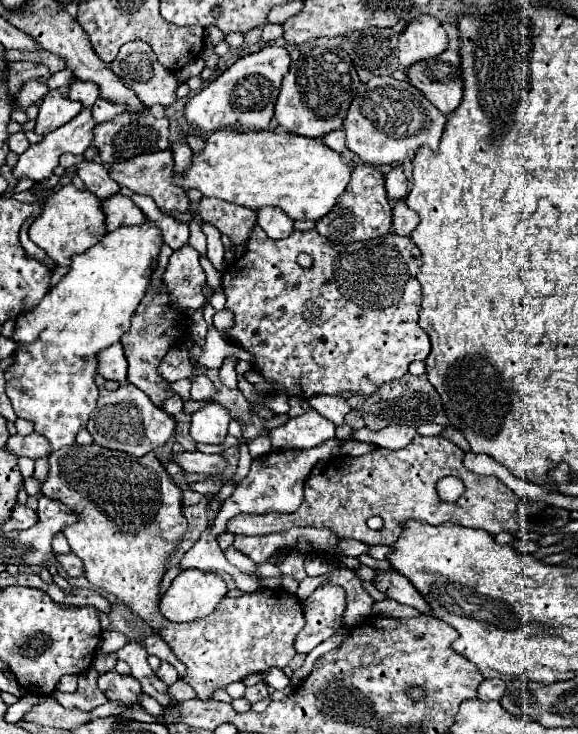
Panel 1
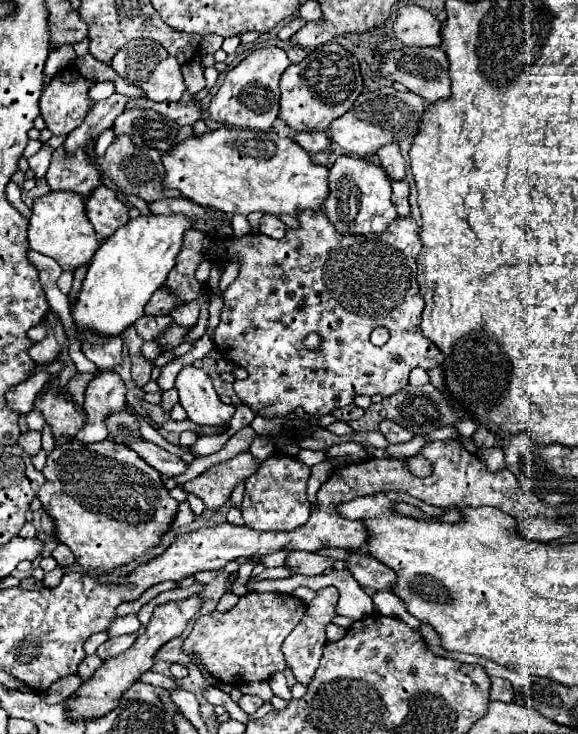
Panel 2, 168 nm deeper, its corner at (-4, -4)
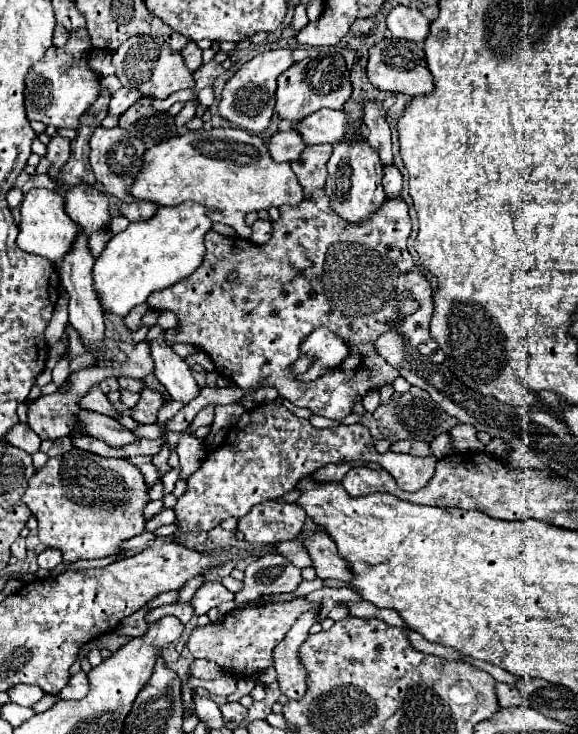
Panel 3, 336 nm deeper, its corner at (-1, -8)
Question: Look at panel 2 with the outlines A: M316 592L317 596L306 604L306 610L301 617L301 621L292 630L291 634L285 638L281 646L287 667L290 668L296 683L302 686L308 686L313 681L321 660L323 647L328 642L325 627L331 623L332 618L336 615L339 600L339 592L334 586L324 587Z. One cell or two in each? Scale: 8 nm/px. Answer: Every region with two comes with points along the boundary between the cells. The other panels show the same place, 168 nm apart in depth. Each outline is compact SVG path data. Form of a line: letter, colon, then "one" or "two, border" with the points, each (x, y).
A: one

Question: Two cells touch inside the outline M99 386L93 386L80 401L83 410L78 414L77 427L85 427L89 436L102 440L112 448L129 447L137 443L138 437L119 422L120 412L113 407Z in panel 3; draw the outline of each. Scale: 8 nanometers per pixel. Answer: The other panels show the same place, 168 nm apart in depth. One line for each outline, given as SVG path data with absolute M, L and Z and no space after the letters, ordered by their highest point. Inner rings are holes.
M100 385L93 386L90 392L82 398L80 401L80 407L83 410L90 410L92 412L98 412L105 414L105 416L110 416L116 420L121 417L118 410L113 407L112 403L108 397L100 390Z
M82 410L81 414L78 414L78 418L77 427L85 427L89 436L102 440L112 448L129 447L138 441L138 437L133 434L133 431L123 426L119 419L116 420L90 410Z

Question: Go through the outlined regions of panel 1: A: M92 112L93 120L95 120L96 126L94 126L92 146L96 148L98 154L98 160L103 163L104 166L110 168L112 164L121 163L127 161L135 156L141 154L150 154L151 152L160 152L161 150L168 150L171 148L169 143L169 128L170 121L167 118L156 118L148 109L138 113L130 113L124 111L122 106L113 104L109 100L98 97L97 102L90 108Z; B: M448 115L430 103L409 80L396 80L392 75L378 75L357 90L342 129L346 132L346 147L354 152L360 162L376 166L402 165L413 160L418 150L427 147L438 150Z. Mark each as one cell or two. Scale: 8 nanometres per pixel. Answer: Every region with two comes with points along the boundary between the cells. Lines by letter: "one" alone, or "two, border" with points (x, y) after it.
A: two, border (123, 110), (110, 119), (96, 124)
B: one

